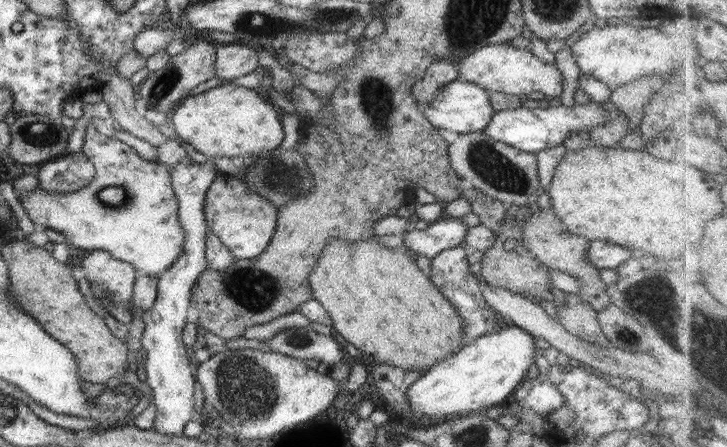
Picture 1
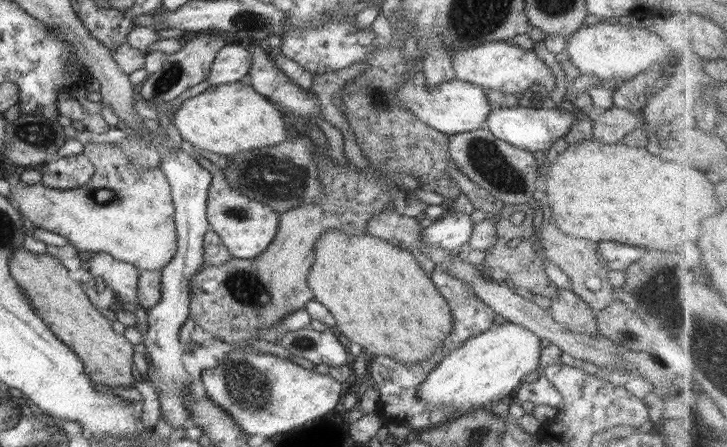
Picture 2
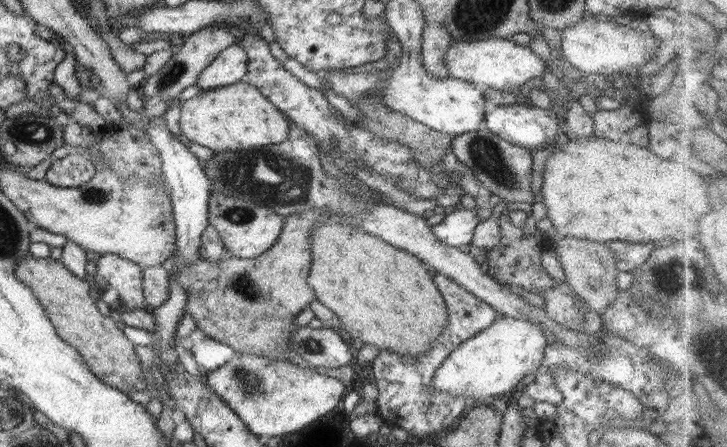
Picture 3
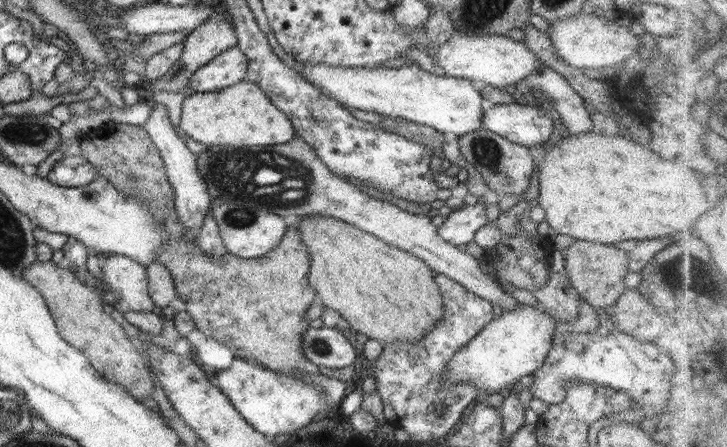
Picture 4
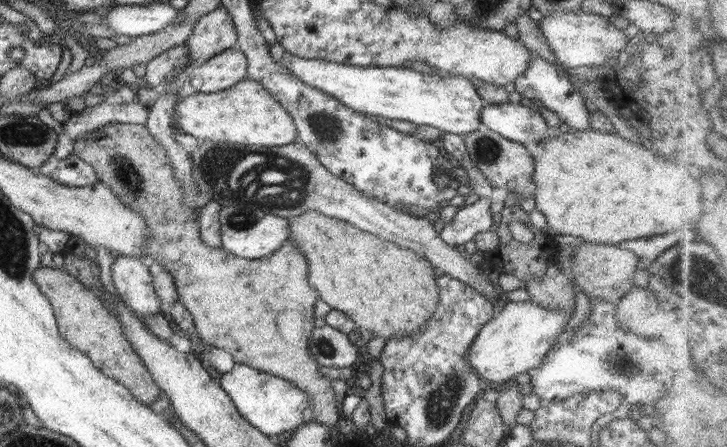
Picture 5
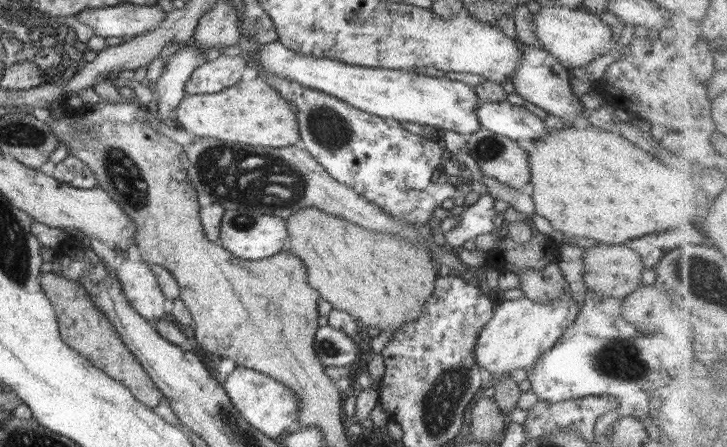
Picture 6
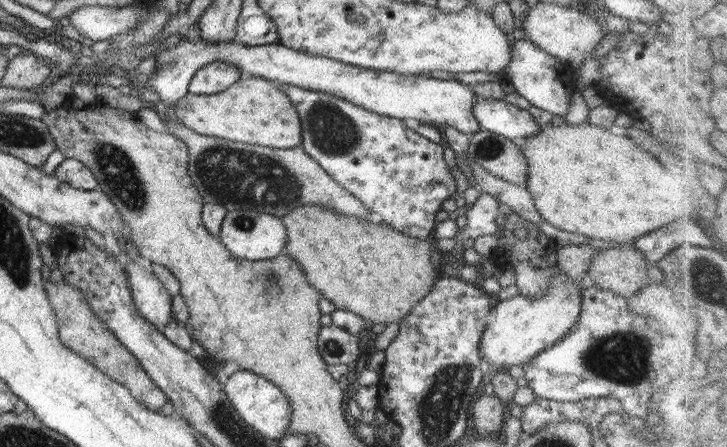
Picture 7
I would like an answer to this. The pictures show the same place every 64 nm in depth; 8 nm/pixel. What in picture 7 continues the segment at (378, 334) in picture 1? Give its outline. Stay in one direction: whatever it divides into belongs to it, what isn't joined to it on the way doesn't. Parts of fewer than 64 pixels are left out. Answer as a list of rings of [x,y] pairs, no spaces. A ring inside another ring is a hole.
[[[300,205],[282,215],[280,220],[286,230],[287,244],[284,254],[303,268],[307,281],[324,298],[344,309],[365,318],[368,324],[385,324],[400,321],[412,313],[412,307],[430,292],[441,275],[432,260],[431,236],[426,241],[393,230],[386,223],[367,221],[360,217],[342,215],[322,205]]]

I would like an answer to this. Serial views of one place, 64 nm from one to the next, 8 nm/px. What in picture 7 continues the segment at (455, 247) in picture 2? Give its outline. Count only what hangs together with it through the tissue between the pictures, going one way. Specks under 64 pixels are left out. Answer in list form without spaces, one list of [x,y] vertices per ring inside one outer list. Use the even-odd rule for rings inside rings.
[[[481,193],[478,200],[466,212],[467,224],[454,240],[462,244],[467,239],[477,239],[498,233],[497,225],[503,219],[500,203],[488,193]]]

